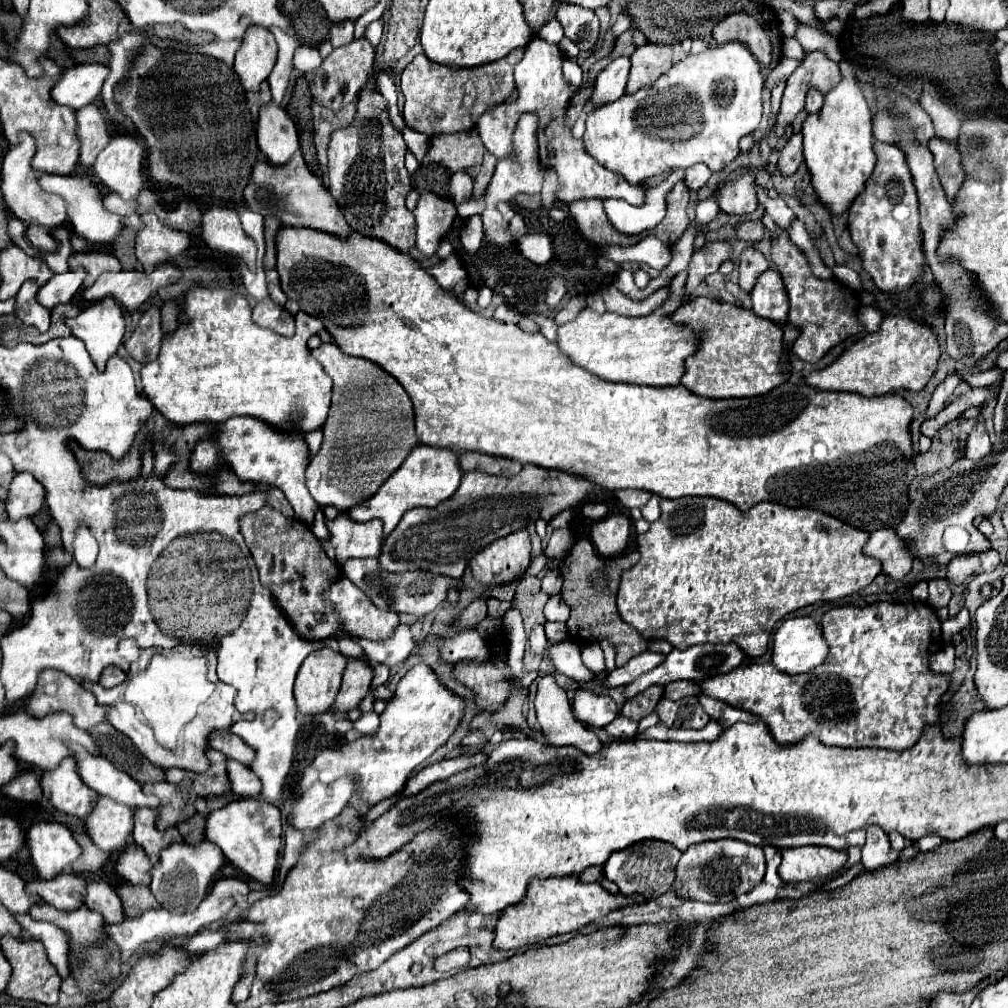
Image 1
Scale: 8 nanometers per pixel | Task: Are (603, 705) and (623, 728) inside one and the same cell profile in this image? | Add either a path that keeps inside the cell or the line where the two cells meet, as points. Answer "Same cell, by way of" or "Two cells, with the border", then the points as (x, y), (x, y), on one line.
Two cells, with the border (604, 728), (607, 727), (609, 723), (612, 723), (618, 717), (619, 714)

